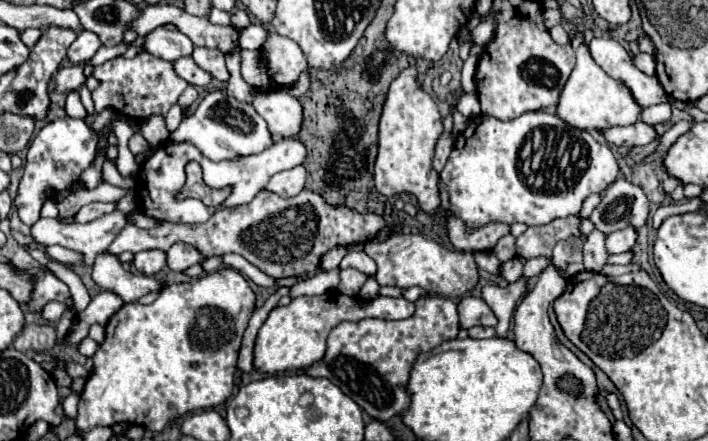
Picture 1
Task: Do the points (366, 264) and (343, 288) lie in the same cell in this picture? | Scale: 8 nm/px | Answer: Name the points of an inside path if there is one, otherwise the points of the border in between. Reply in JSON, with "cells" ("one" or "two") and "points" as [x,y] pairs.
{"cells":"two","points":[[341,269],[347,269],[350,267],[359,270],[364,274],[370,275]]}

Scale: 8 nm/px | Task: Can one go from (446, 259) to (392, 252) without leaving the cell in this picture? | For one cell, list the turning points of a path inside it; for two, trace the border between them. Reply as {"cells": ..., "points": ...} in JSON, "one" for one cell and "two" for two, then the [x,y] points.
{"cells":"one","points":[[443,267],[392,255]]}

